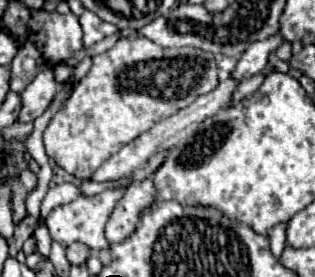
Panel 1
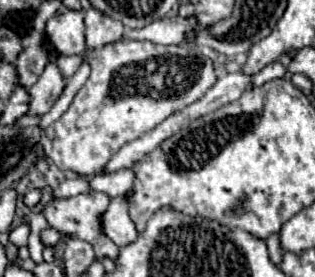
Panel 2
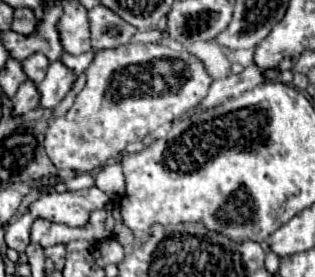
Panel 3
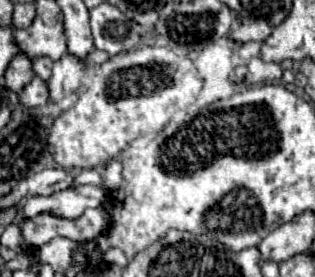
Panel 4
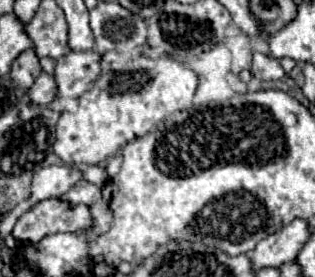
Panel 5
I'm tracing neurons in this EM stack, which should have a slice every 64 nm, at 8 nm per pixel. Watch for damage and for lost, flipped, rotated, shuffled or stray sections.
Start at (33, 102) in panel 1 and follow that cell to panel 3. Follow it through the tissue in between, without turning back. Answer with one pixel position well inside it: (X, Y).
(59, 82)

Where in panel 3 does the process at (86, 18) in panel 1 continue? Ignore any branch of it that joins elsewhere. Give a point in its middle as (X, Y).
(107, 31)

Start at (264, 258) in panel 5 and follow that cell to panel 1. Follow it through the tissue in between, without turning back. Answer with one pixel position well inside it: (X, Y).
(309, 228)

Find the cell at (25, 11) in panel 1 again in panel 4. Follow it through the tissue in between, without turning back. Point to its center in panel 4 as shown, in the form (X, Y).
(79, 42)

